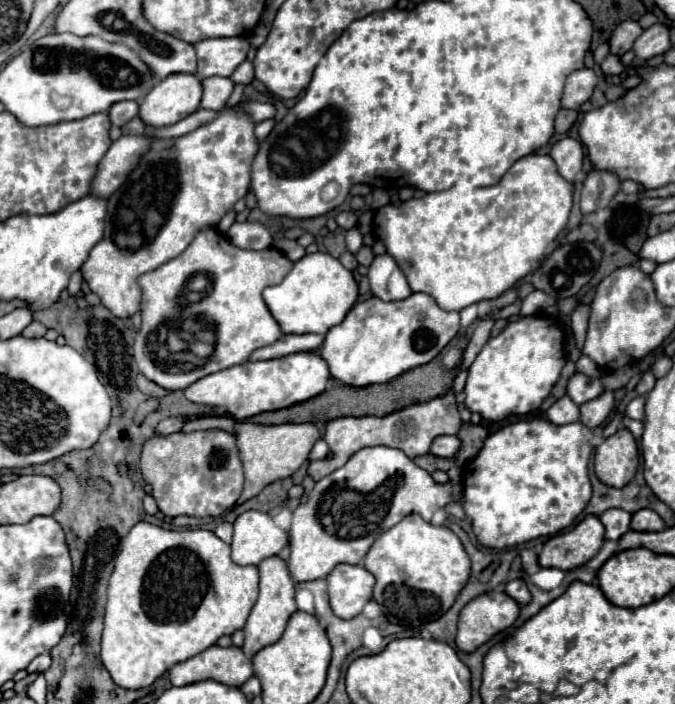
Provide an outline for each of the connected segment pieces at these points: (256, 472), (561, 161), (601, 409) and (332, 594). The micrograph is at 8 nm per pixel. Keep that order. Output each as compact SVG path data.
M202 416L192 418L184 424L182 432L196 432L196 430L226 430L236 436L240 460L244 466L244 492L238 500L238 504L254 498L260 494L268 484L290 478L306 460L314 446L314 442L320 438L320 432L314 424L280 424L280 426L262 426L262 424L250 424L250 422L238 422L230 416Z
M562 138L558 140L552 150L550 150L552 160L558 166L558 172L564 180L572 182L574 176L580 172L582 168L582 160L584 160L584 150L582 144L574 138Z
M604 392L602 396L582 404L580 406L580 422L586 424L588 428L600 426L606 420L606 416L610 414L612 404L614 404L614 394L612 392Z
M338 564L328 576L330 608L338 618L354 618L372 598L374 576L364 566Z

